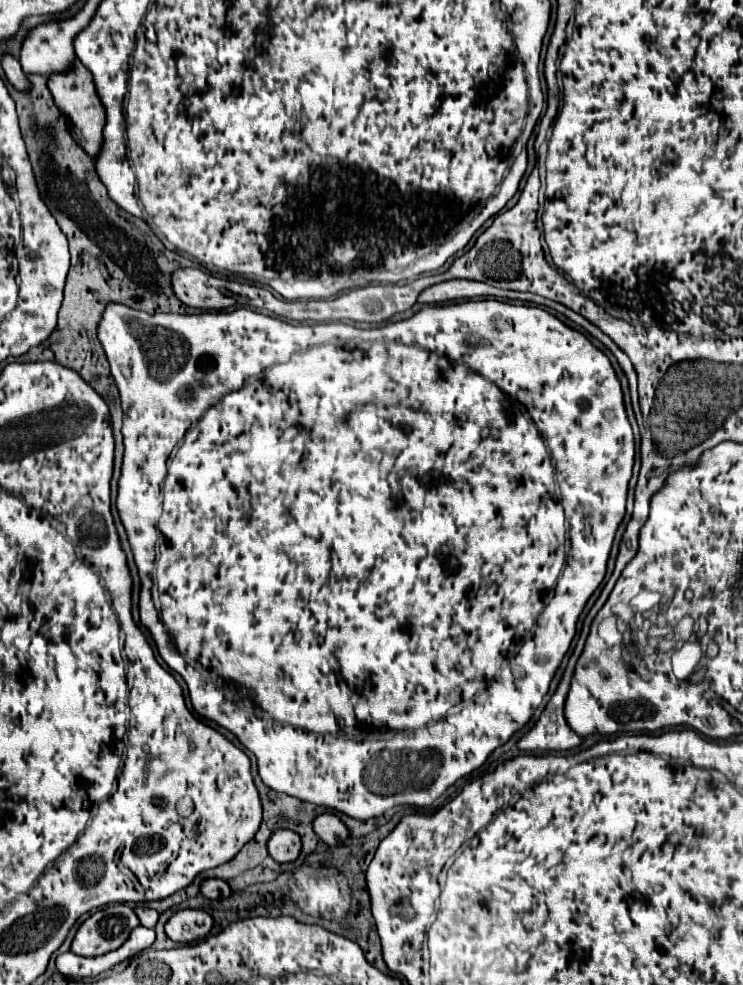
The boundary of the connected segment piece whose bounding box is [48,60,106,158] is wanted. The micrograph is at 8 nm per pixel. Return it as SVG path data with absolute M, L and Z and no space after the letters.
M76 60L74 70L64 72L64 74L52 74L48 80L48 88L54 96L54 102L58 104L58 108L66 114L66 118L70 120L70 130L74 140L92 156L98 156L98 150L102 148L102 130L106 124L106 114L104 114L104 106L96 94L94 82L92 82L92 74L80 64L80 60Z

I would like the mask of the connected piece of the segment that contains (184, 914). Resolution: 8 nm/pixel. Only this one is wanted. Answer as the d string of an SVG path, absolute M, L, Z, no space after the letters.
M180 910L168 920L166 934L172 942L188 944L206 938L206 934L212 930L212 924L212 916L204 910Z

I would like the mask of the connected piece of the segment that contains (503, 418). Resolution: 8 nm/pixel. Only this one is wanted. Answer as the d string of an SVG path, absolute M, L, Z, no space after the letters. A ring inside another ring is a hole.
M490 298L424 306L406 320L393 322L390 318L374 325L340 320L298 322L256 310L254 302L252 308L197 314L148 314L122 304L108 304L98 326L98 338L108 356L124 410L122 434L126 450L116 506L142 580L140 622L150 630L164 662L188 684L194 710L202 718L214 720L230 730L244 748L254 752L258 758L258 774L266 786L274 792L344 812L356 820L378 818L388 808L400 804L430 806L458 778L480 768L498 746L524 728L540 706L556 668L570 648L578 616L604 580L614 534L626 514L626 492L634 464L634 436L626 418L620 380L602 350L582 332L566 326L544 308ZM434 350L444 350L446 356L456 362L434 354ZM216 406L221 406L224 412L206 413ZM550 454L556 462L558 498L554 492ZM158 538L160 614L150 594L150 572L156 560Z

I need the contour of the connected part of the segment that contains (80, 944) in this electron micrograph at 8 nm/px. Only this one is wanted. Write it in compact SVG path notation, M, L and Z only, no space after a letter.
M128 904L104 906L82 922L72 940L72 952L78 956L102 956L120 948L138 924L138 916Z

